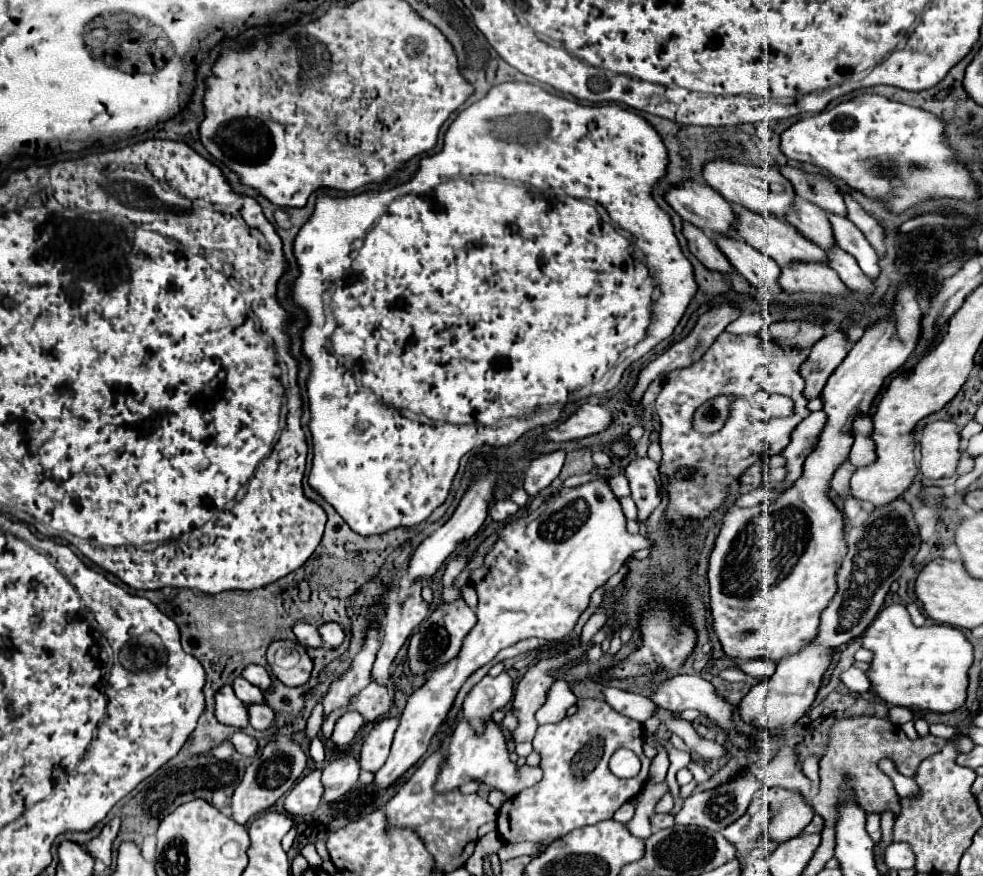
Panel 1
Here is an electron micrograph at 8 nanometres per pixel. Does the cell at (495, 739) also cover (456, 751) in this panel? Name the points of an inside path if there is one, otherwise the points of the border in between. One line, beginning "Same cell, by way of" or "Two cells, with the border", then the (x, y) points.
Same cell, by way of (466, 763), (457, 757)

